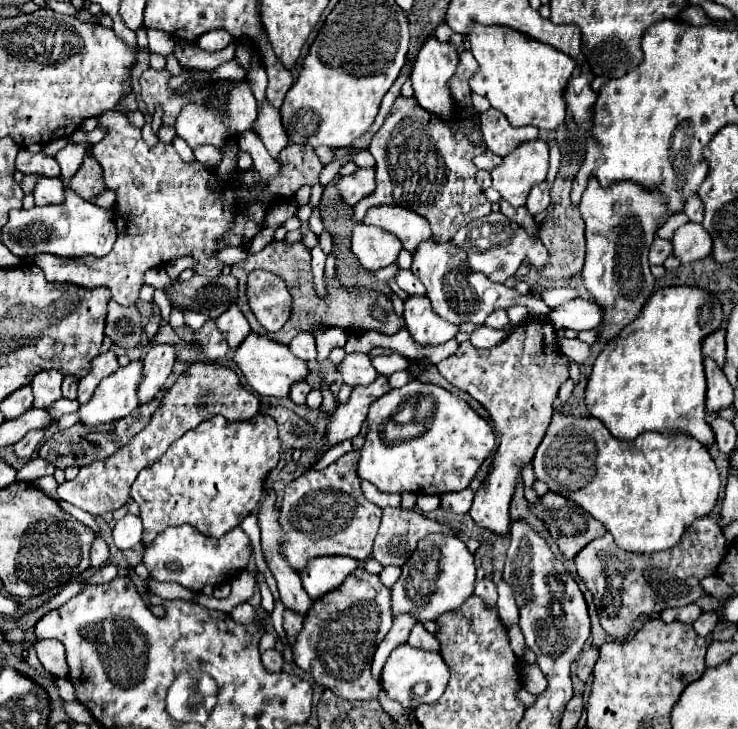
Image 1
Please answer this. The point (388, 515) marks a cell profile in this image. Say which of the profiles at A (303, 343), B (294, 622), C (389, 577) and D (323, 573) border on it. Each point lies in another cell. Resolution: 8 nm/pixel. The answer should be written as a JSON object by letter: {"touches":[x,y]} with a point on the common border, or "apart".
{"A":"apart","B":"apart","C":{"touches":[392,565]},"D":"apart"}

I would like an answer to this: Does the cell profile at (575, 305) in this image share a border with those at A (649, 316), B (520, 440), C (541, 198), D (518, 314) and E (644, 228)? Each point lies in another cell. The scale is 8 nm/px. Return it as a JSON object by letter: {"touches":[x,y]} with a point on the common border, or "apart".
{"A":"apart","B":{"touches":[551,323]},"C":"apart","D":"apart","E":{"touches":[602,311]}}

